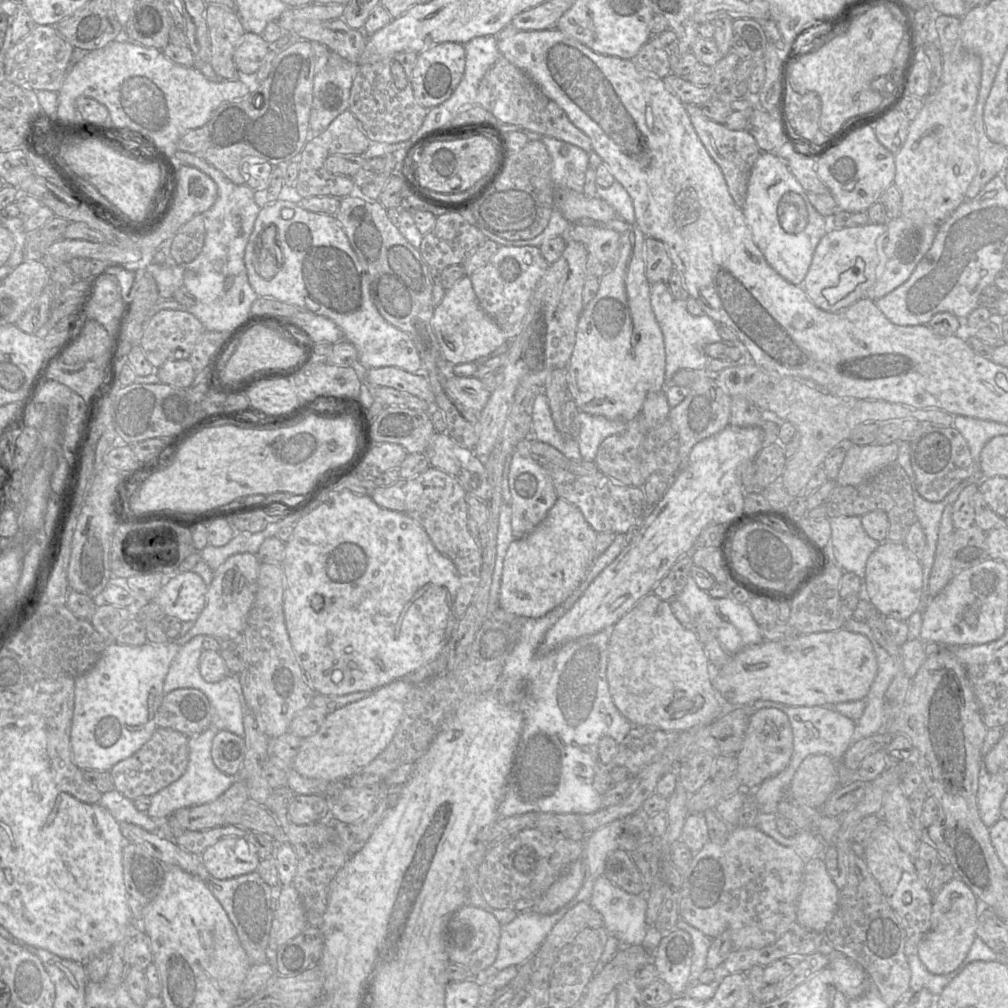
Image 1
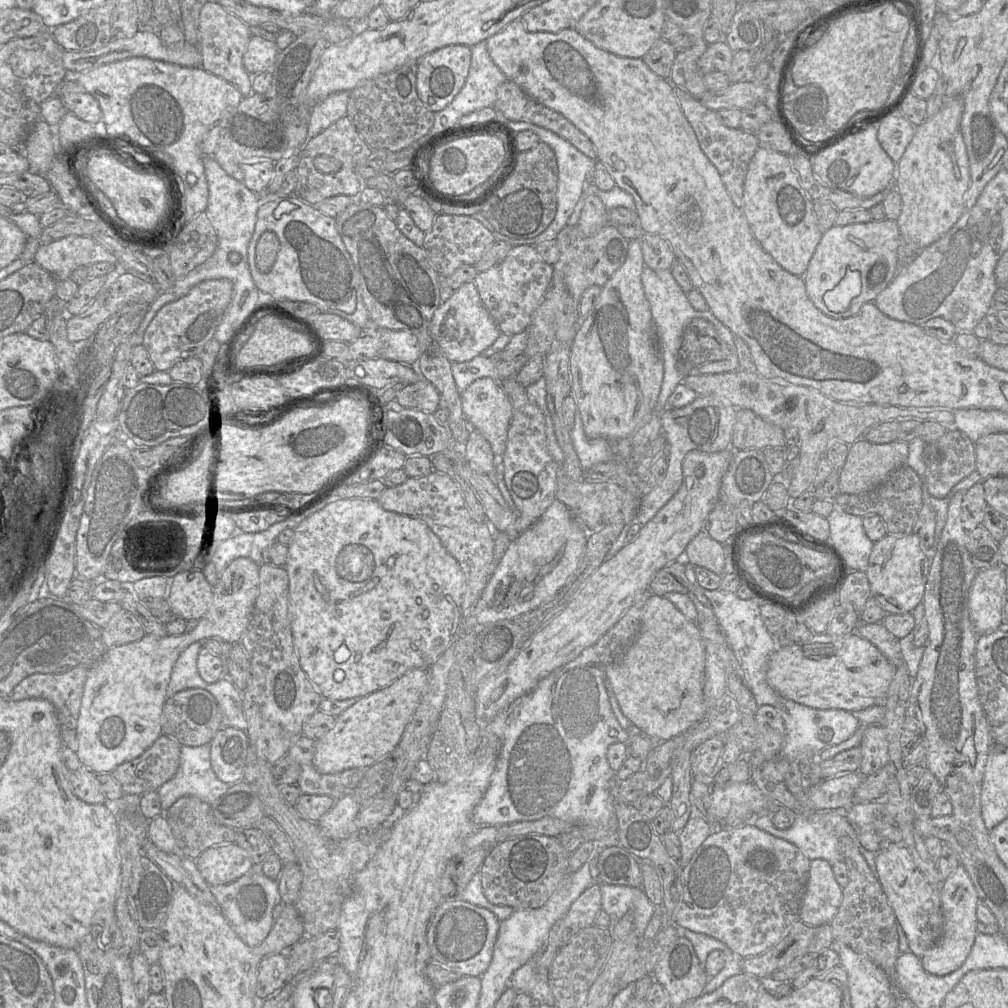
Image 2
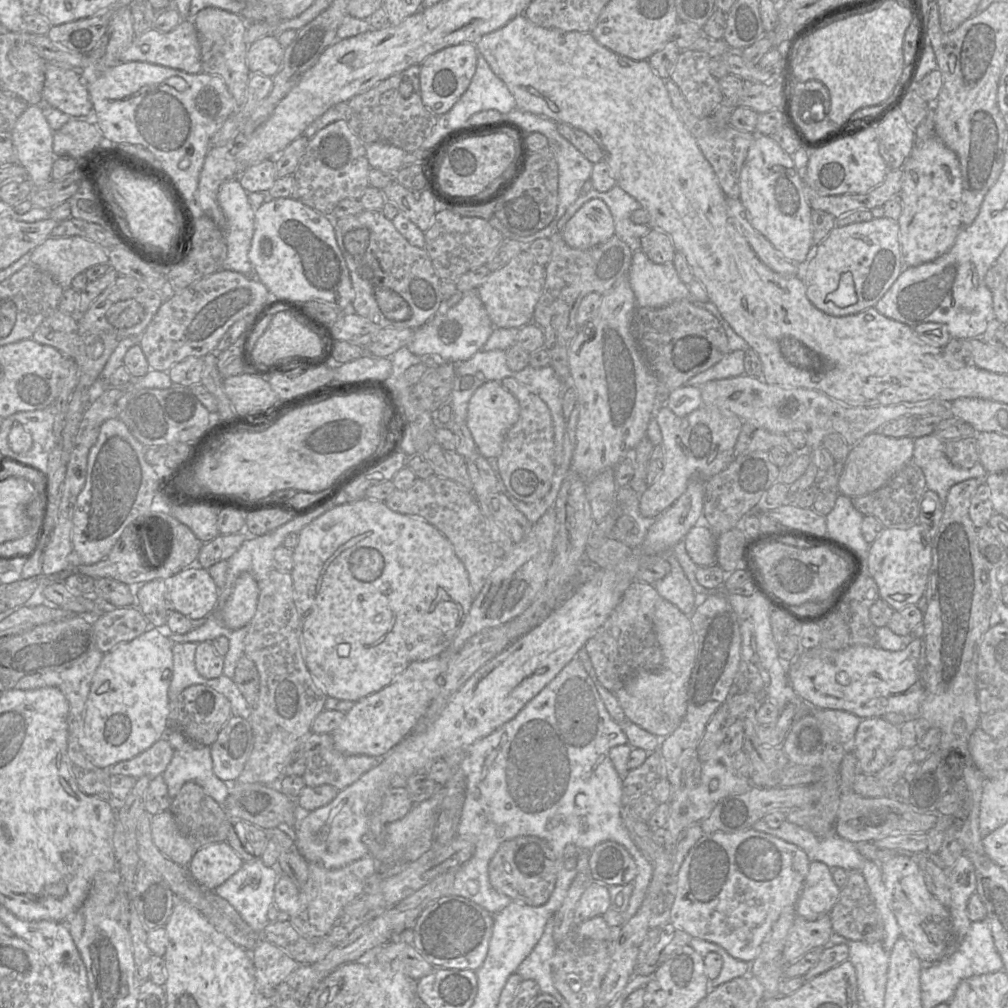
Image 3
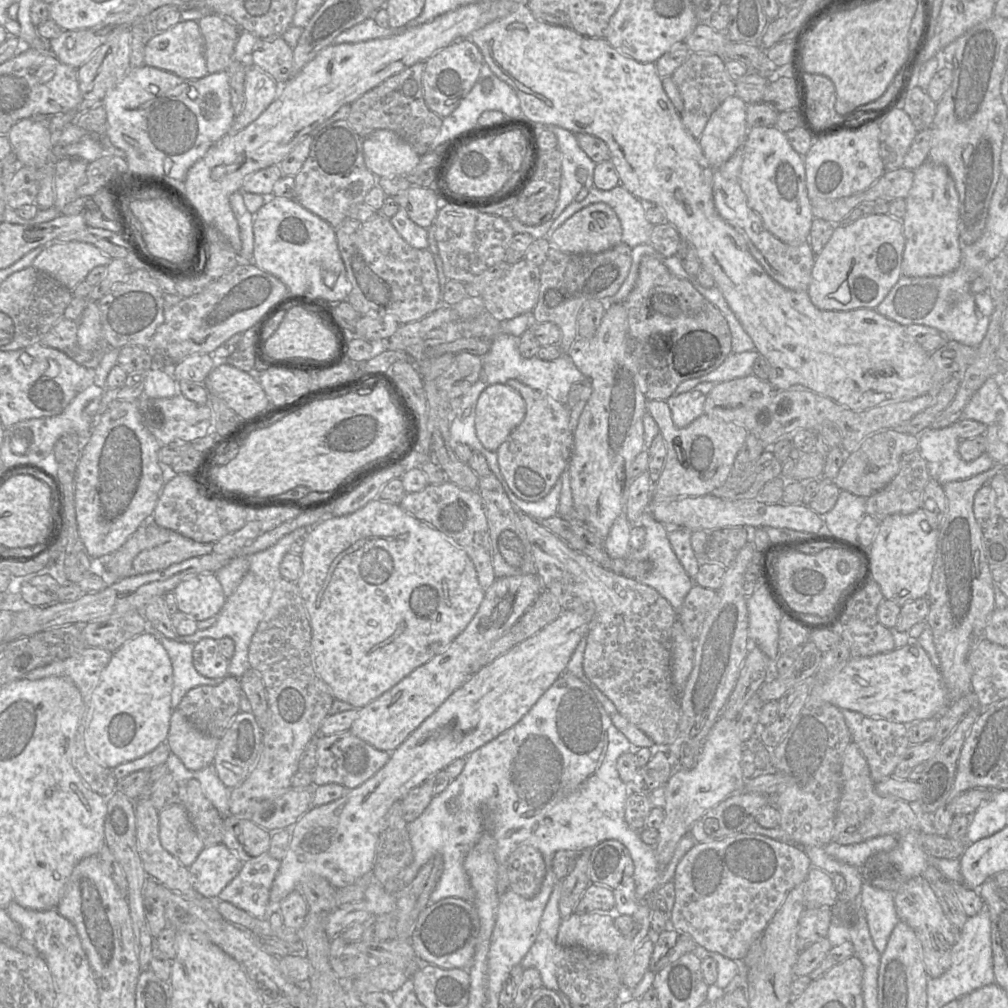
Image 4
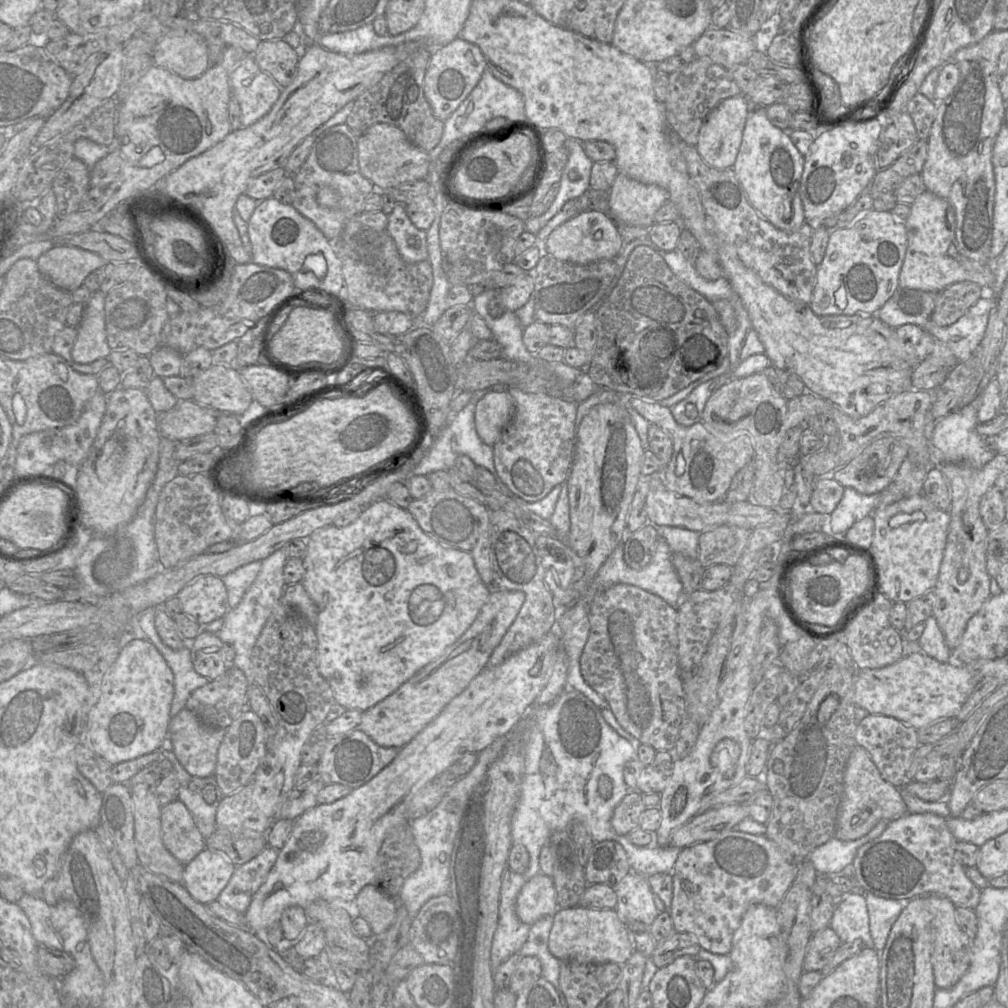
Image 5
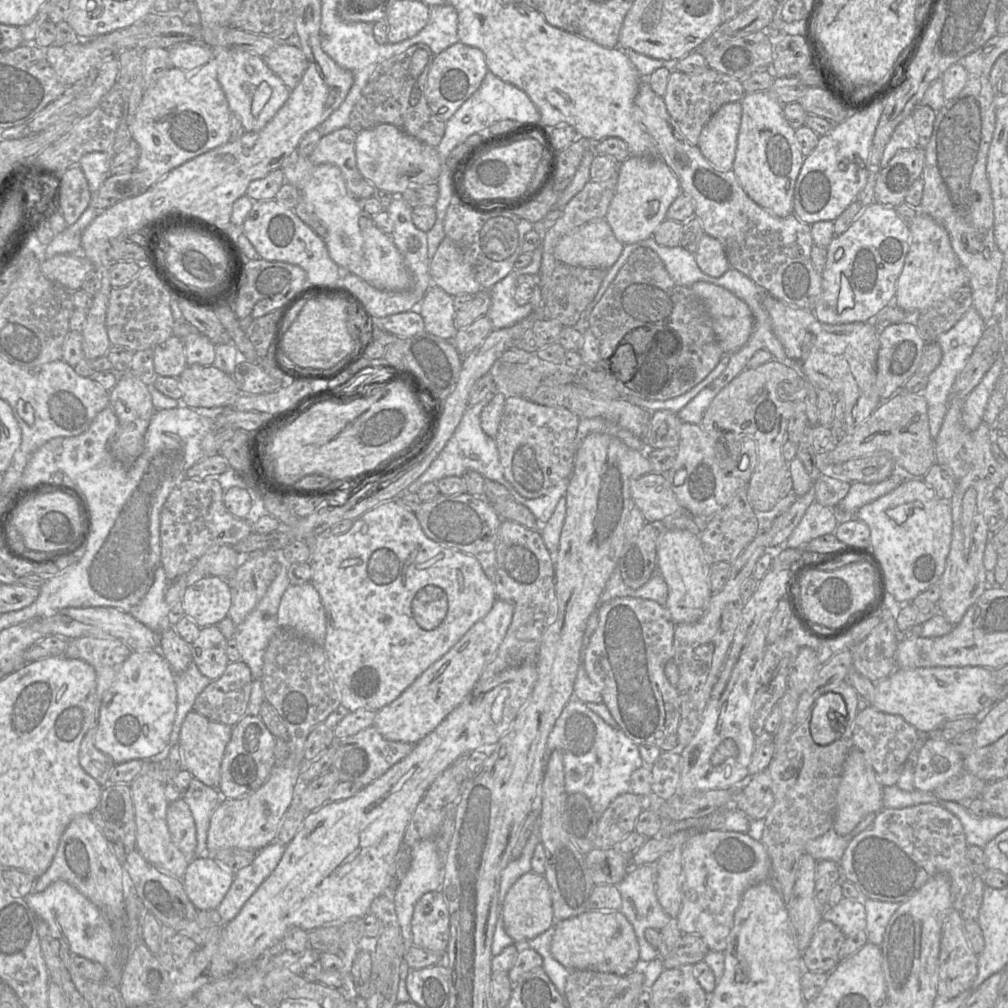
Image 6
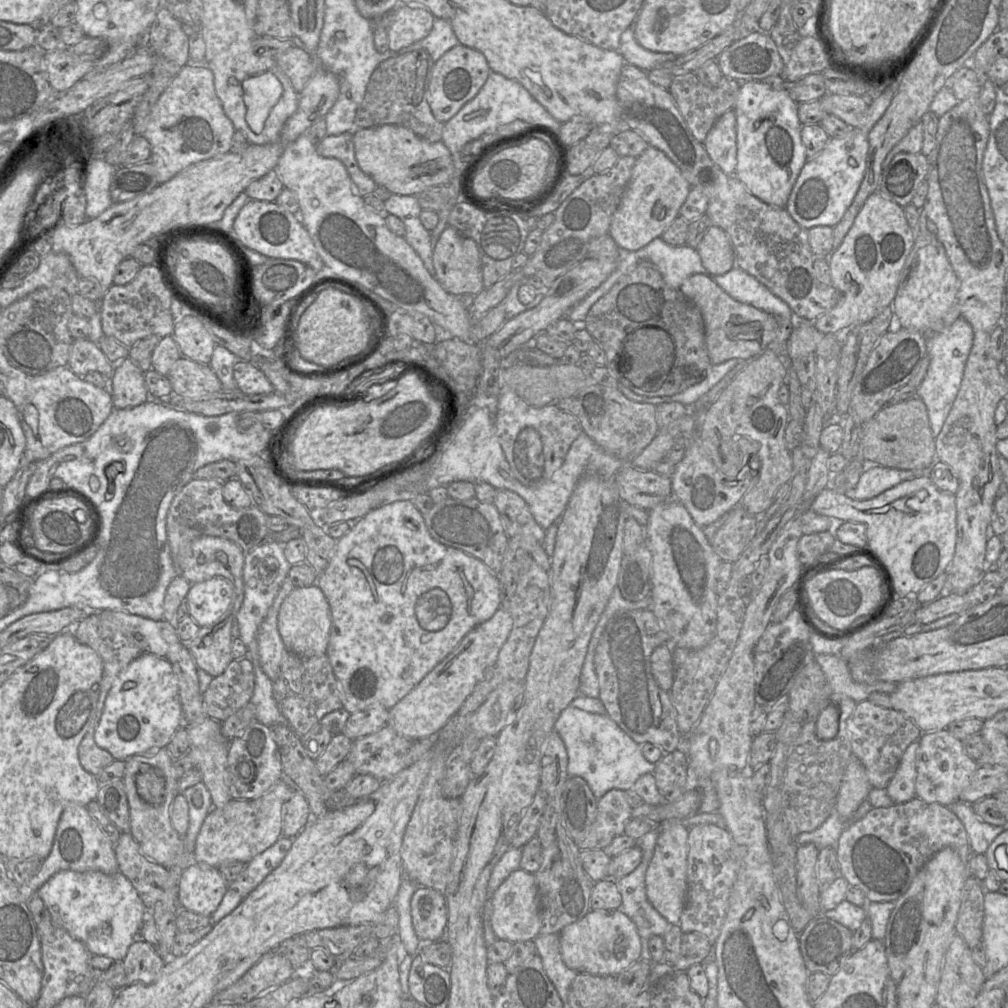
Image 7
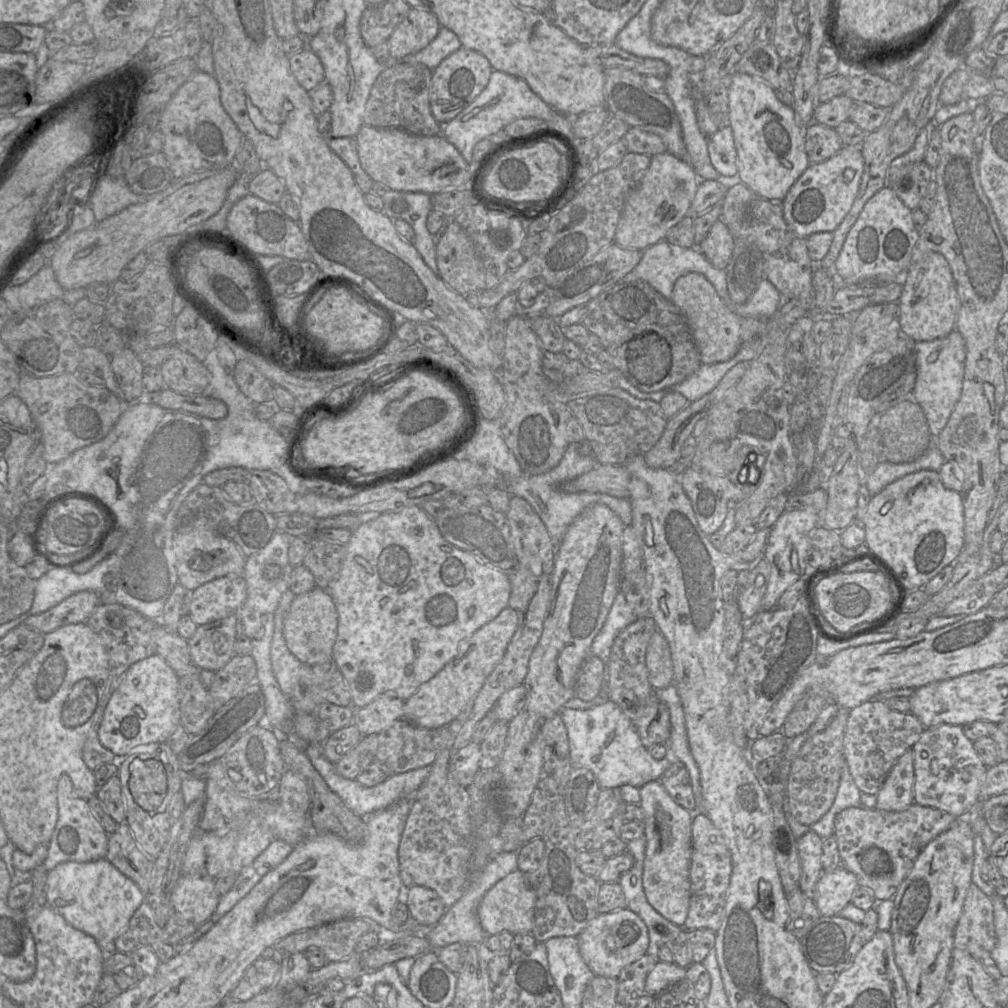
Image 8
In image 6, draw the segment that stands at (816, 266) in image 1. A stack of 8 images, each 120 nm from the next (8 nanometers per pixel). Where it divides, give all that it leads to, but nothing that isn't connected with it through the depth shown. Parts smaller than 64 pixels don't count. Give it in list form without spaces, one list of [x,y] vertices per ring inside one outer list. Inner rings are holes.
[[[876,201],[868,205],[844,233],[833,237],[827,247],[821,274],[822,292],[813,310],[815,317],[831,325],[872,322],[876,314],[895,299],[897,279],[909,246],[909,226],[898,216],[895,207]],[[838,248],[843,248],[844,253],[840,260],[835,260]]]

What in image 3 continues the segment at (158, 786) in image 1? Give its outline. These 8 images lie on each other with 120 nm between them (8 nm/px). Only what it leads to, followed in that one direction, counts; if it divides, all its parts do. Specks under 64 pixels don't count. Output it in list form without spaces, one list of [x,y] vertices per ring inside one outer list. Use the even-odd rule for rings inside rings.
[[[163,737],[132,759],[114,764],[109,768],[109,773],[111,775],[129,775],[135,778],[148,776],[152,779],[158,775],[163,775],[173,754],[174,749]]]

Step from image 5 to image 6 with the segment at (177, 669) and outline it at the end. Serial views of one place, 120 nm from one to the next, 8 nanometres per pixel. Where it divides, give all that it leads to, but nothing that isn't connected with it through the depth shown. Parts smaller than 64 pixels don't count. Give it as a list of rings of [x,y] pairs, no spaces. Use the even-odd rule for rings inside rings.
[[[192,661],[184,672],[174,675],[174,681],[177,689],[177,709],[169,745],[179,742],[181,726],[186,715],[193,710],[197,696],[212,680],[204,676]]]

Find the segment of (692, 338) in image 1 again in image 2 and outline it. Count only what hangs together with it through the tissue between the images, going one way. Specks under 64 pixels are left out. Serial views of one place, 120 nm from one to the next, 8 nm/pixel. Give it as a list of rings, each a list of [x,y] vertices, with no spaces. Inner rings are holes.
[[[645,266],[641,274],[641,281],[655,324],[656,341],[658,339],[660,350],[664,356],[664,376],[656,405],[656,412],[661,413],[668,407],[668,399],[674,392],[676,386],[686,377],[685,373],[681,373],[678,369],[678,353],[682,345],[684,331],[689,323],[695,318],[708,320],[731,351],[735,351],[735,335],[710,309],[698,311],[693,308],[689,302],[687,293],[678,285],[671,270],[653,270]]]

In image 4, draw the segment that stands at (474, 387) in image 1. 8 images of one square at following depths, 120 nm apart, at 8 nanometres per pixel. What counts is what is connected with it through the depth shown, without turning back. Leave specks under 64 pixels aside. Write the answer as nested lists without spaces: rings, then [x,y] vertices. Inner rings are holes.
[[[493,384],[476,404],[476,435],[486,449],[496,452],[525,415],[525,401],[516,390],[507,384]]]

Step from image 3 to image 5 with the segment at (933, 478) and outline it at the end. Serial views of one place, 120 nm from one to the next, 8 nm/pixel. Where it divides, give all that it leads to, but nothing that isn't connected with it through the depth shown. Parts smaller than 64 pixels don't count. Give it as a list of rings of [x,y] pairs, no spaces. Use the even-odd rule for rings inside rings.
[[[978,396],[971,403],[958,407],[943,418],[935,421],[934,432],[930,442],[934,458],[933,465],[939,465],[942,462],[955,462],[973,468],[981,468],[998,454],[985,447],[982,436],[976,430],[978,424],[977,413],[980,404],[981,398]]]

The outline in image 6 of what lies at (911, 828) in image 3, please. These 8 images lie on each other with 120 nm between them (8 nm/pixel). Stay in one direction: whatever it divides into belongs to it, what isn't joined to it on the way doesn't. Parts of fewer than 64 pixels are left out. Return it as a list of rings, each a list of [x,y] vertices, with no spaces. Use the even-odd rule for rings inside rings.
[[[852,749],[844,763],[832,828],[840,836],[848,835],[869,813],[877,814],[883,808],[883,786],[878,782],[871,763],[862,751]]]

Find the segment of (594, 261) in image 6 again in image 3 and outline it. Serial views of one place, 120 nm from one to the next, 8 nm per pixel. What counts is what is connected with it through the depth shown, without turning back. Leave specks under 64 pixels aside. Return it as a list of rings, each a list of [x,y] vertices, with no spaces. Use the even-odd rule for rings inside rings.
[[[592,199],[580,207],[561,234],[570,247],[589,249],[615,235],[614,219],[603,200]]]

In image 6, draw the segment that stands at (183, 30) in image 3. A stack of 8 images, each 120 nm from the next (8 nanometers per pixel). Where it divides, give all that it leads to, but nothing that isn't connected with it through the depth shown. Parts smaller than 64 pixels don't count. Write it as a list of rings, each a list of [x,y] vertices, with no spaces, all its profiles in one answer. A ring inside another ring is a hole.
[[[181,42],[168,51],[171,67],[185,71],[199,69],[213,58],[212,49],[202,42]]]

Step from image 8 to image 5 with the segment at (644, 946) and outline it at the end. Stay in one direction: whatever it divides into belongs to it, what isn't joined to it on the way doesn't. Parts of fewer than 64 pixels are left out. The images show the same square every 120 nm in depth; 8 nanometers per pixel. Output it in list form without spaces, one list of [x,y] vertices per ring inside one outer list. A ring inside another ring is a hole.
[[[581,905],[559,909],[549,936],[549,950],[562,961],[619,963],[626,965],[636,952],[633,934],[615,909],[585,908]]]

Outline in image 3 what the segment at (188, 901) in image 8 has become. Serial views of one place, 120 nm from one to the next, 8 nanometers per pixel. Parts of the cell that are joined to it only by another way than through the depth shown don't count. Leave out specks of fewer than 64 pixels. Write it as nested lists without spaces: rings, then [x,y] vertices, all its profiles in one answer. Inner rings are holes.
[[[225,841],[198,849],[187,869],[190,876],[205,891],[214,891],[233,876],[243,863],[243,859]]]

